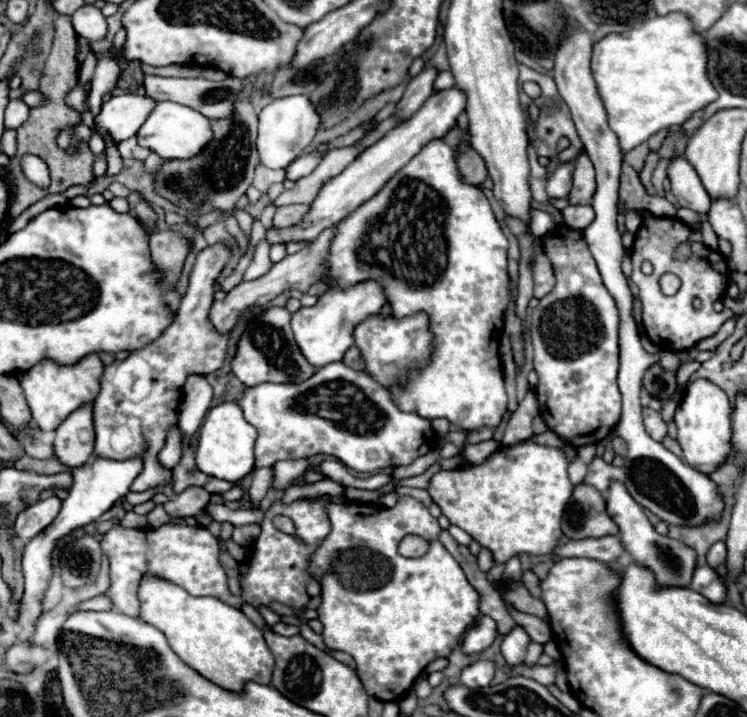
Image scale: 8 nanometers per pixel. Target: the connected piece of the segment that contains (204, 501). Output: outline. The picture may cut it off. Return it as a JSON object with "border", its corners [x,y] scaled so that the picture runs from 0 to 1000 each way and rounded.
{"border":[[[258,678],[258,681],[250,681],[248,686],[242,686],[240,692],[234,692],[232,697],[226,697],[221,703],[221,714],[229,722],[240,722],[240,720],[242,722],[248,722],[248,720],[261,722],[274,711],[274,706],[280,703],[280,695],[282,695],[282,689],[277,683]]]}

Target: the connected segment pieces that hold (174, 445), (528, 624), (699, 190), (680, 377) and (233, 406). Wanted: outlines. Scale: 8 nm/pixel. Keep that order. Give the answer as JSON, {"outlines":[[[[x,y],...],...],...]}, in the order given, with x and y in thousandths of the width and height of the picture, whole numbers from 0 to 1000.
{"outlines":[[[[240,594],[226,597],[224,611],[221,611],[221,622],[210,633],[210,642],[218,653],[229,656],[229,653],[237,650],[237,644],[242,639],[242,614],[245,614],[245,603],[240,600]]],[[[679,845],[679,848],[684,859],[687,859],[687,865],[689,865],[695,873],[703,876],[703,881],[711,887],[714,895],[730,898],[730,895],[735,895],[735,893],[740,890],[740,887],[738,887],[738,876],[735,876],[735,870],[730,870],[730,865],[724,865],[724,862],[714,859],[714,856],[695,854],[684,848],[684,845]]],[[[906,218],[906,220],[896,223],[893,248],[898,254],[898,271],[904,273],[909,287],[925,290],[930,296],[949,293],[952,276],[949,276],[946,265],[941,265],[941,257],[936,254],[930,234],[920,226],[917,218]]],[[[920,505],[920,508],[914,508],[914,510],[906,516],[906,538],[912,538],[912,541],[920,538],[925,522],[928,522],[933,513],[936,513],[936,505]]],[[[301,561],[280,572],[274,589],[266,600],[266,622],[264,622],[264,653],[282,664],[304,672],[317,672],[328,667],[339,656],[339,619],[344,611],[344,600],[325,583],[317,561]]]]}

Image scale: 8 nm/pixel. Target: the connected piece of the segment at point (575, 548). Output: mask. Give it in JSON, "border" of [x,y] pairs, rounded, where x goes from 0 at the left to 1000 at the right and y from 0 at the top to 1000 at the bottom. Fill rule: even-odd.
{"border":[[[807,748],[807,750],[780,750],[780,753],[762,753],[754,762],[740,767],[743,778],[791,778],[802,784],[823,784],[834,773],[834,759],[826,748]]]}

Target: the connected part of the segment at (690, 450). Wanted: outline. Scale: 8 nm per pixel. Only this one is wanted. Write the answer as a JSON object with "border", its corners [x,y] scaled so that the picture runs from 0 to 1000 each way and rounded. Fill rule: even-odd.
{"border":[[[933,527],[922,533],[904,572],[901,586],[906,594],[906,616],[914,625],[917,644],[925,653],[941,661],[952,661],[971,644],[979,628],[979,619],[976,619],[979,614],[979,561],[963,538],[957,538],[954,533],[946,533],[944,527]]]}

